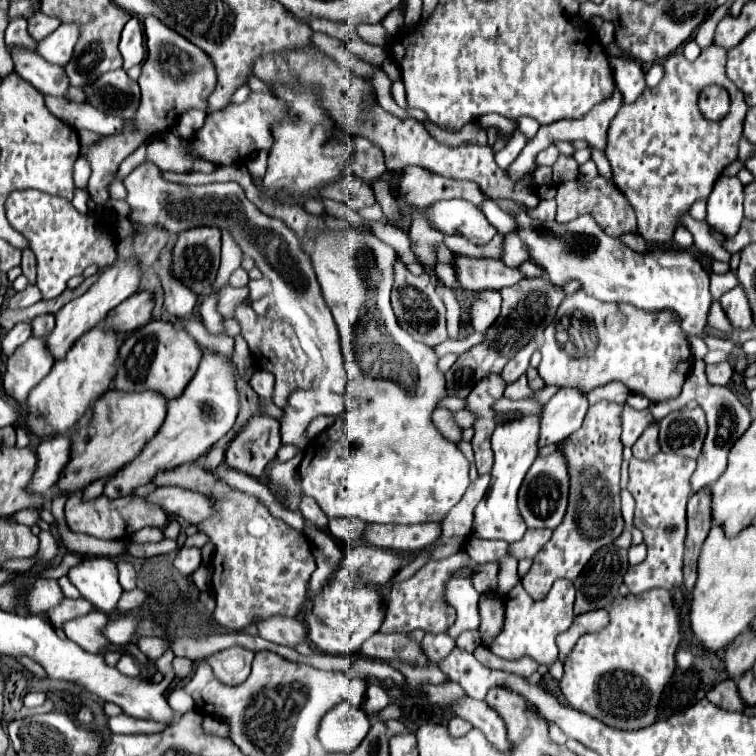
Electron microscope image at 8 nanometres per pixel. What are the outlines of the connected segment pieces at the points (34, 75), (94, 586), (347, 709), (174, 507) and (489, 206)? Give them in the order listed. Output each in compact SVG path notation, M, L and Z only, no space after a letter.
M38 54L38 56L14 56L14 70L42 94L68 100L70 80L62 66L50 64Z
M90 558L80 562L68 572L70 582L80 590L96 610L104 614L114 614L118 610L118 600L122 596L122 586L118 584L116 564L110 558Z
M346 702L328 710L318 726L318 740L328 752L352 752L370 730L364 710Z
M174 486L156 488L152 494L146 496L146 500L150 504L160 506L168 514L184 518L190 524L200 524L202 520L212 516L212 504L204 500L202 494L184 488L174 488Z
M484 200L482 204L480 204L480 210L484 212L484 216L490 220L490 224L494 224L496 228L498 228L498 232L502 232L502 234L506 234L506 232L510 232L512 230L512 218L494 202L494 200Z

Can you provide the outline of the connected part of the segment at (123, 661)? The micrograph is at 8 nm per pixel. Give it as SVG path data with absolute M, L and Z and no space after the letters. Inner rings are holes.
M124 654L124 656L118 660L116 668L118 668L124 676L130 676L130 678L140 678L140 676L142 676L142 666L140 666L140 662L136 662L136 658L130 656L130 654Z

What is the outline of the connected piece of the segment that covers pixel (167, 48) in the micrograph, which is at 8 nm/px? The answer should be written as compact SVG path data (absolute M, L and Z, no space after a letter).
M156 16L144 18L144 34L148 58L138 78L142 100L134 120L138 120L138 128L146 128L150 134L162 134L174 126L174 120L182 112L190 108L206 110L206 96L214 90L214 66L202 50L194 48L194 44L170 30Z

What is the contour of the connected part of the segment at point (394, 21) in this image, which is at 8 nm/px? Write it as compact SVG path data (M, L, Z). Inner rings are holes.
M394 10L388 14L386 20L382 20L382 26L386 30L394 30L394 34L398 34L400 28L404 28L404 14L400 10Z

